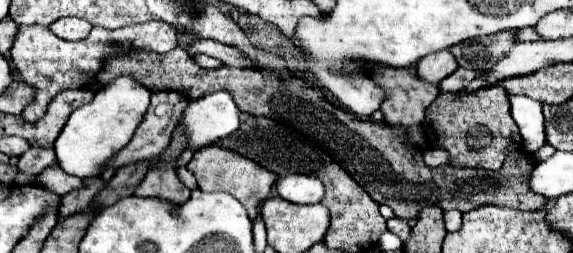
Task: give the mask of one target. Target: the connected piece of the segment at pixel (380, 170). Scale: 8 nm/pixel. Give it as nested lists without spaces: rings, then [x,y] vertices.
[[[175,48],[165,54],[145,54],[145,50],[129,50],[129,54],[109,54],[105,56],[103,68],[97,72],[97,80],[101,84],[109,84],[123,74],[133,76],[151,92],[173,90],[185,94],[187,98],[201,98],[217,90],[227,90],[239,110],[285,122],[299,132],[311,132],[311,140],[315,140],[317,146],[321,146],[339,166],[343,166],[377,204],[387,204],[401,220],[415,220],[419,212],[431,204],[439,204],[445,212],[469,212],[485,204],[507,206],[515,210],[539,210],[547,202],[543,196],[531,192],[529,188],[529,176],[533,170],[529,154],[521,150],[511,152],[497,172],[455,166],[431,168],[423,162],[421,150],[405,140],[403,126],[359,120],[345,108],[331,104],[315,84],[309,84],[299,76],[293,76],[293,80],[285,82],[271,70],[243,70],[227,66],[205,70],[197,66],[187,50]]]

